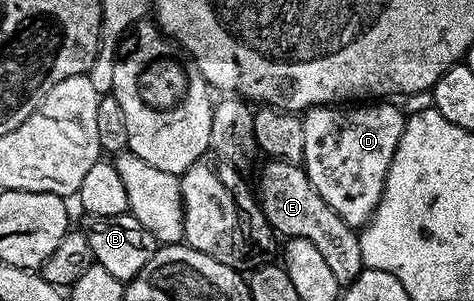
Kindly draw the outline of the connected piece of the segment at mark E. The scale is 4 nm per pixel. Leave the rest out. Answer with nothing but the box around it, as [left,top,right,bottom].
[255,159,366,285]

